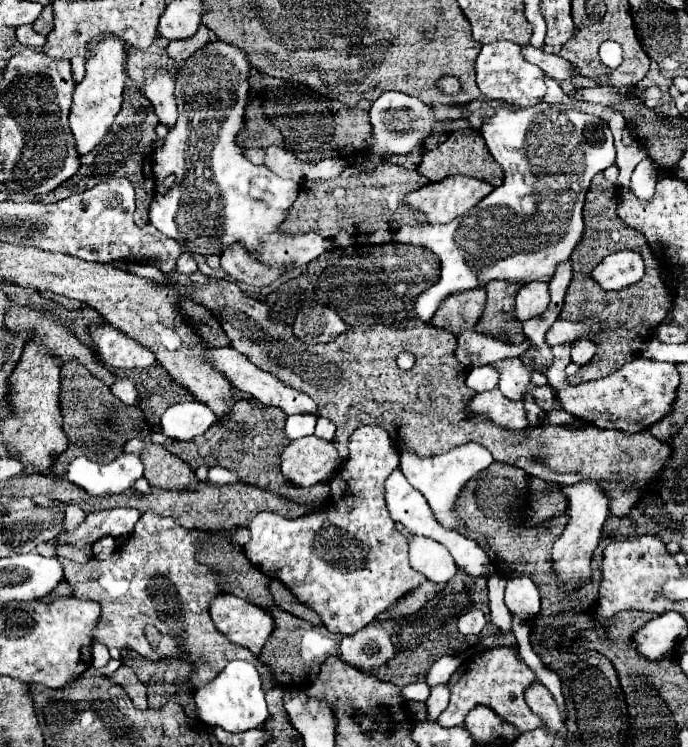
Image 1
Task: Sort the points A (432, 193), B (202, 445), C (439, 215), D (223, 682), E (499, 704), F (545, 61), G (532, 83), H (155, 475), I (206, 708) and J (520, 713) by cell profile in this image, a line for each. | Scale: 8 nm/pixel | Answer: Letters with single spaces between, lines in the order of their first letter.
A C
B
D I
E J
F
G
H

